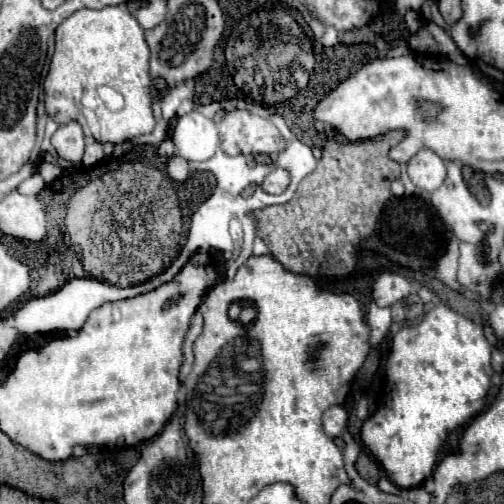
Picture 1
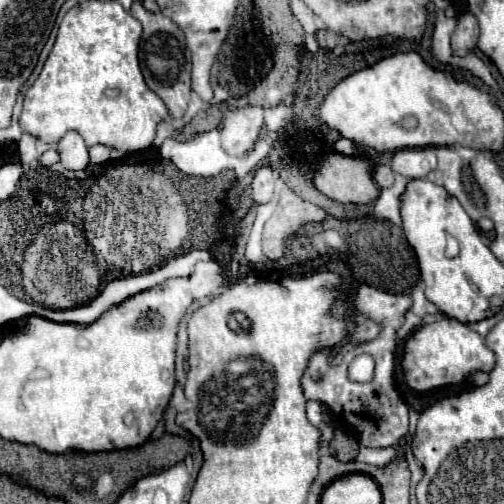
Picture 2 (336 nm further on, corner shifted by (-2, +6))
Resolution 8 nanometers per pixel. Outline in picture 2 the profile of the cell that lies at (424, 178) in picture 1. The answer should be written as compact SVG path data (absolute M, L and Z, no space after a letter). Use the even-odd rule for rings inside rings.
M432 147L400 149L392 157L392 169L408 179L422 179L436 169L436 153Z

